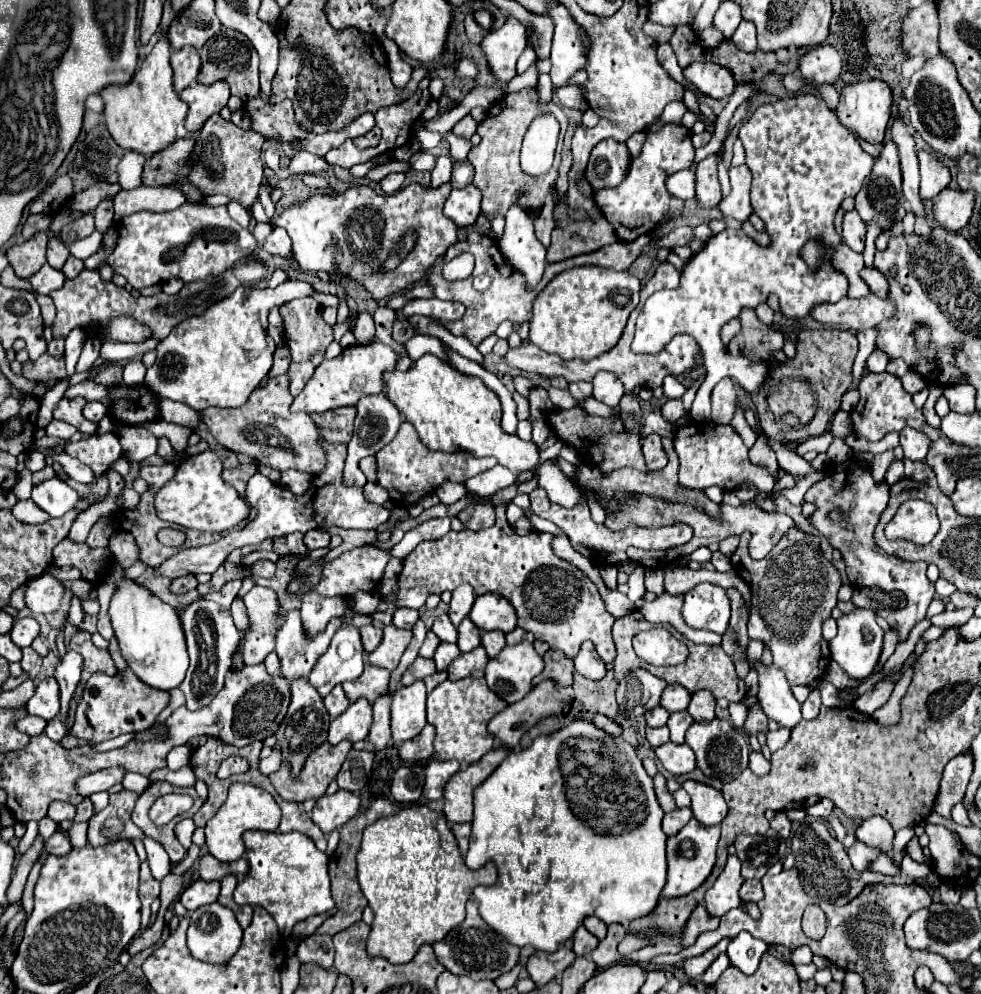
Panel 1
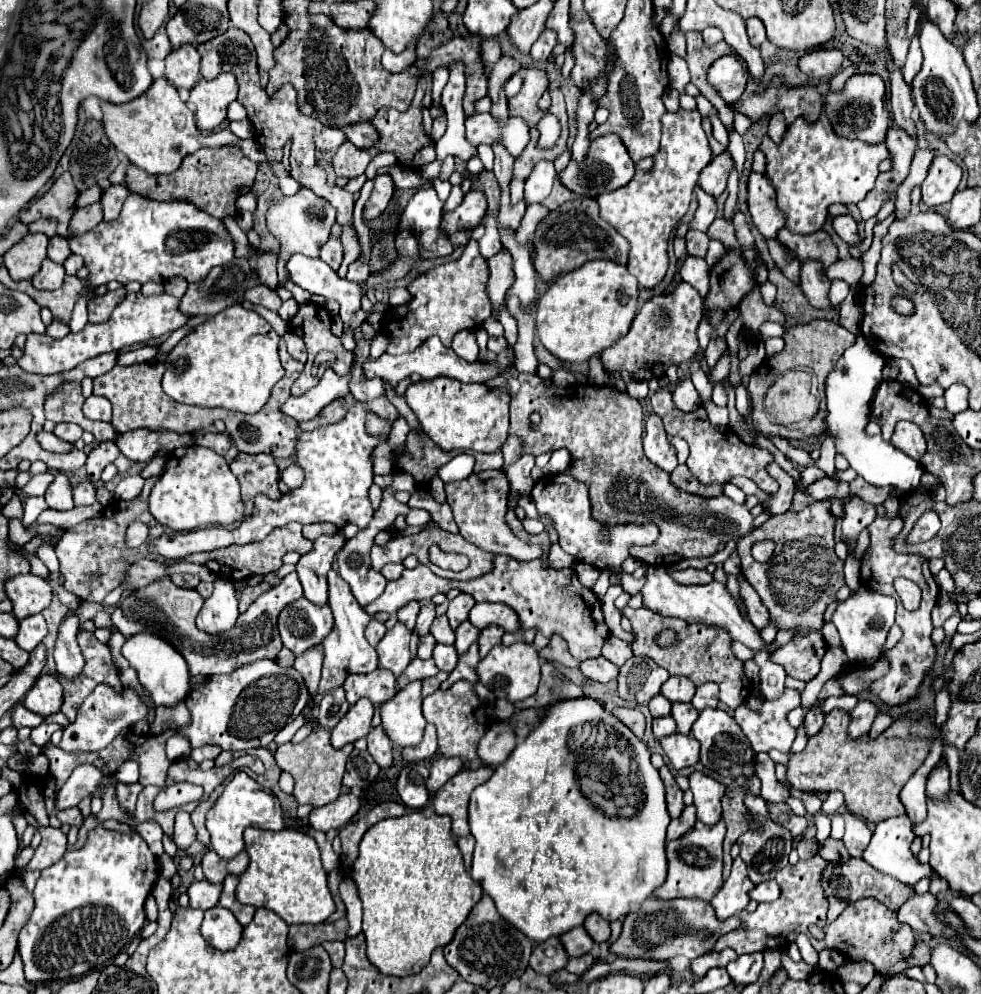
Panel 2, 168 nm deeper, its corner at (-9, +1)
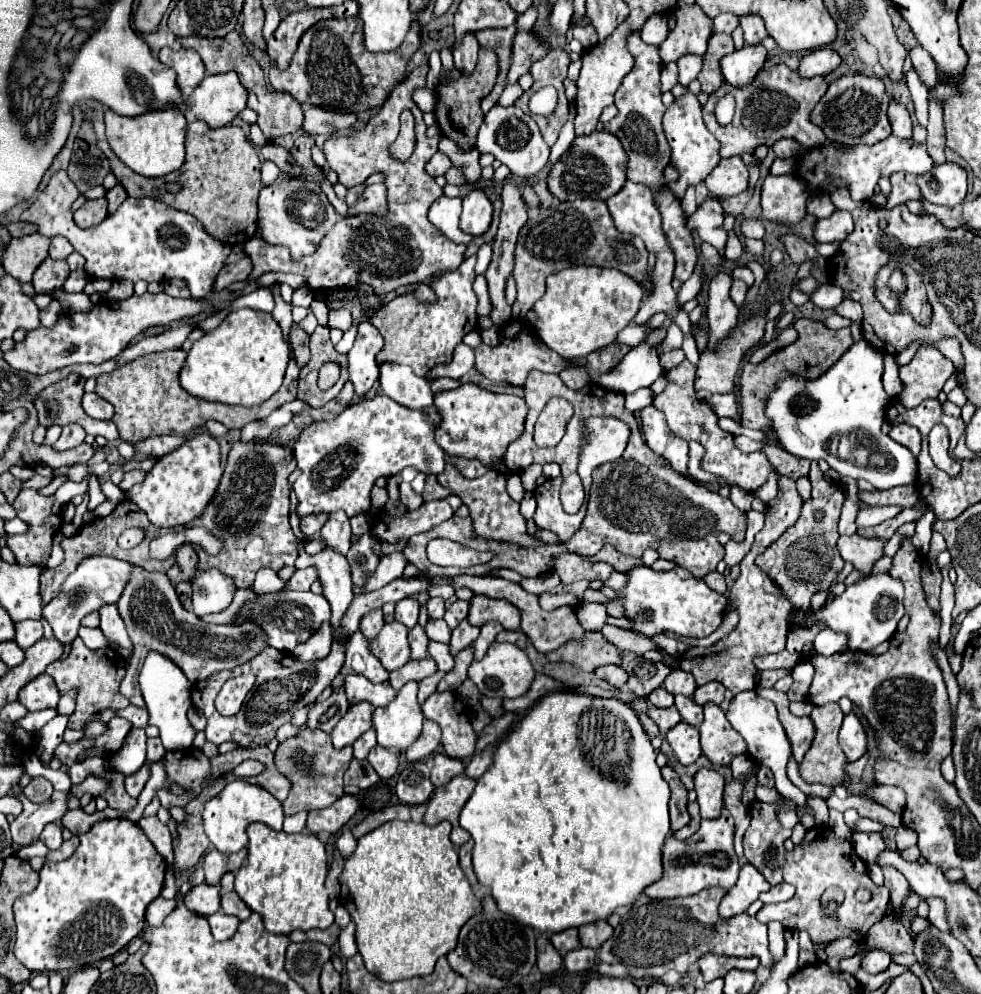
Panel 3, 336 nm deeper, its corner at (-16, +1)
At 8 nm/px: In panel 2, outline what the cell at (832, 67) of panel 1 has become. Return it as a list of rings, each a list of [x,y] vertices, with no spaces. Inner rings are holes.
[[[833,48],[833,50],[813,50],[801,56],[799,68],[809,76],[809,78],[831,78],[841,70],[843,64],[843,52]]]

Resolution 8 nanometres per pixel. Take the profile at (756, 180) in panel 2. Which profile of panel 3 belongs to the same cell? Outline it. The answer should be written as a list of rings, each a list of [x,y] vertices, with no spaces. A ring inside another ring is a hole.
[[[768,176],[762,186],[762,216],[780,222],[796,224],[806,214],[810,190],[800,176]]]

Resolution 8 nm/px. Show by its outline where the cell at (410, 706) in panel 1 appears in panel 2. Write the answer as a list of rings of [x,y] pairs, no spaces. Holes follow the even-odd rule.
[[[421,682],[407,684],[395,698],[387,700],[381,708],[383,728],[393,744],[405,748],[421,742],[421,734],[425,732],[427,720],[421,714]]]

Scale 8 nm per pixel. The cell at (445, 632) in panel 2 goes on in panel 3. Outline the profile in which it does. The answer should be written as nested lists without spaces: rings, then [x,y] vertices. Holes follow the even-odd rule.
[[[430,618],[428,624],[424,626],[424,632],[430,640],[436,640],[436,642],[450,642],[450,628],[446,626],[444,620],[434,620]]]

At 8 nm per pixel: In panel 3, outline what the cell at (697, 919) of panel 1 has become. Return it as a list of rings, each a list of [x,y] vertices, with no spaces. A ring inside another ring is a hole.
[[[720,886],[706,888],[694,896],[672,900],[652,900],[642,894],[642,898],[636,900],[634,906],[628,910],[628,916],[620,920],[620,924],[614,928],[612,938],[608,938],[600,946],[600,962],[624,964],[626,968],[634,970],[660,966],[660,974],[668,970],[684,974],[688,970],[688,964],[712,952],[720,956],[758,956],[762,966],[768,966],[770,952],[766,924],[760,924],[754,916],[748,916],[746,912],[730,920],[720,918],[718,904],[724,894],[726,890],[720,890]]]

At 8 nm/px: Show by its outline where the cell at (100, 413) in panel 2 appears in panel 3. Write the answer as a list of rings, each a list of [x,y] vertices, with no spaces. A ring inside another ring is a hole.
[[[84,394],[82,398],[82,408],[90,418],[100,418],[100,420],[110,420],[114,414],[114,408],[110,402],[100,398],[98,394]]]

